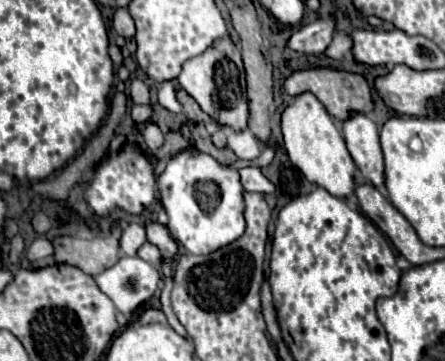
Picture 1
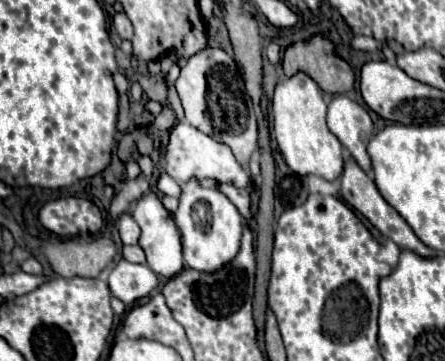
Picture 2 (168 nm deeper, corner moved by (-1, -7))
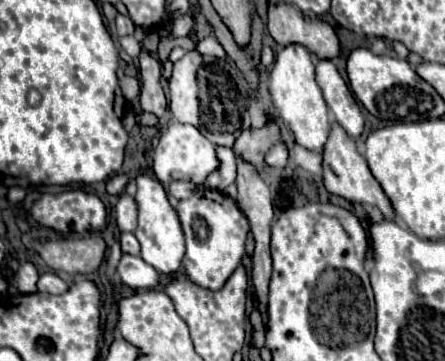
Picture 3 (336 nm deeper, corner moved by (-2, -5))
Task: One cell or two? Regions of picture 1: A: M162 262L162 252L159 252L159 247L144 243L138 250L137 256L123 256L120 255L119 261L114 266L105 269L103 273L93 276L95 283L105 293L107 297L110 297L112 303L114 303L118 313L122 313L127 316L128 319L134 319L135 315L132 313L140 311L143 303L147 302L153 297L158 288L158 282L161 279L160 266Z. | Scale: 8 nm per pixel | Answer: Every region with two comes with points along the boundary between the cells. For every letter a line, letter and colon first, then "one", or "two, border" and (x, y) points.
A: two, border (136, 256), (140, 256), (159, 269)

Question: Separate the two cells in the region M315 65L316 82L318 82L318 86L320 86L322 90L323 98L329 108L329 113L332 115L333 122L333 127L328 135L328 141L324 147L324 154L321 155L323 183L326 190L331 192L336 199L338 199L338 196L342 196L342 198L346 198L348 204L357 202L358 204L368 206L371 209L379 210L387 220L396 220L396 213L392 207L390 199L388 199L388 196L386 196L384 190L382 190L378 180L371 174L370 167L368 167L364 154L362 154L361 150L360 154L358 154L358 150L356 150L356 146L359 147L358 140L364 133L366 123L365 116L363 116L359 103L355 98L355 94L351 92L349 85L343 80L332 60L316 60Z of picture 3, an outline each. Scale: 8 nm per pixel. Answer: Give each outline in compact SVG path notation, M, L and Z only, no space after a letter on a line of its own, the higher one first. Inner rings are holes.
M316 60L315 65L316 82L332 115L332 122L341 126L353 141L358 142L366 123L355 94L332 60Z
M333 122L328 141L324 147L324 154L321 155L323 183L326 190L331 192L336 199L338 196L342 196L342 198L346 198L348 204L357 202L371 209L379 210L387 220L396 220L396 213L390 199L382 190L378 180L371 174L370 167L368 167L367 160L365 160L361 150L358 154L356 146L359 147L358 142L353 141L353 138L350 138L341 126Z

